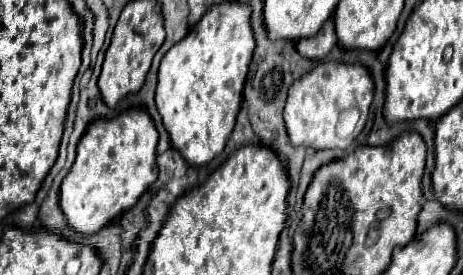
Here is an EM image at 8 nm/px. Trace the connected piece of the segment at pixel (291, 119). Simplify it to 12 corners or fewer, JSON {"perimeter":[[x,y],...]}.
{"perimeter":[[327,61],[289,89],[291,145],[347,149],[373,101],[371,73]]}

